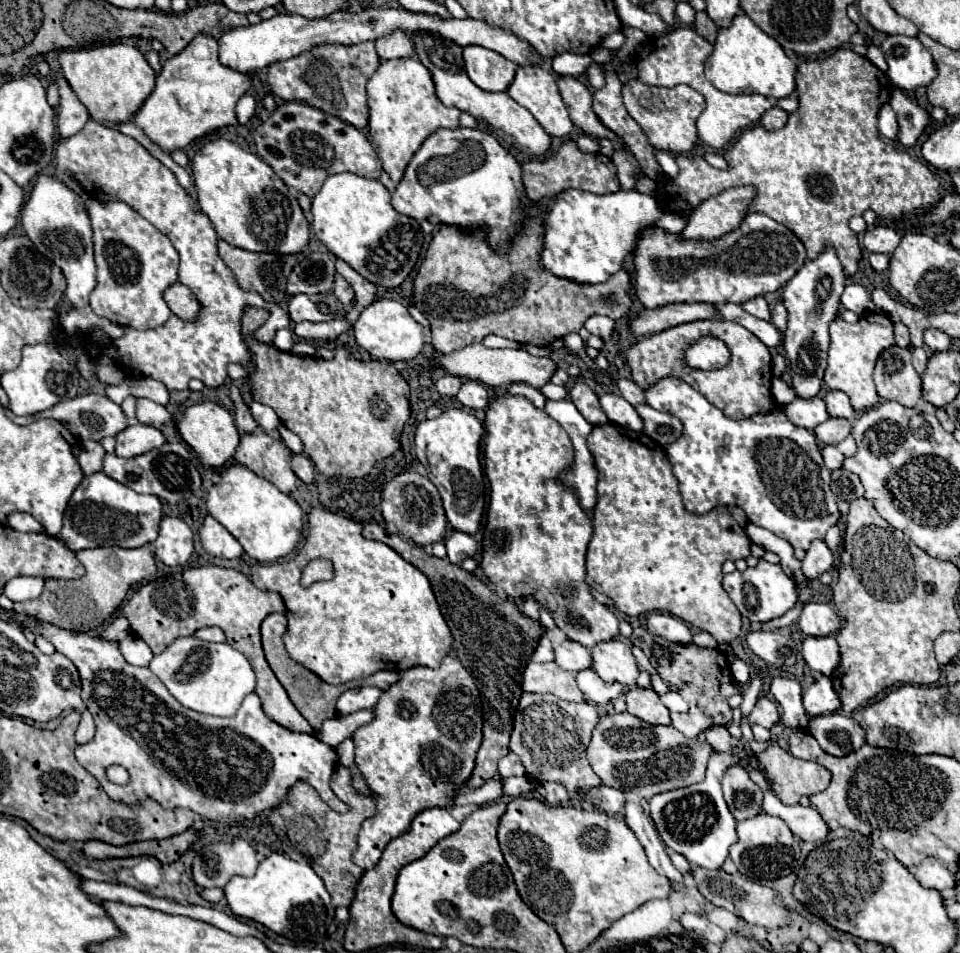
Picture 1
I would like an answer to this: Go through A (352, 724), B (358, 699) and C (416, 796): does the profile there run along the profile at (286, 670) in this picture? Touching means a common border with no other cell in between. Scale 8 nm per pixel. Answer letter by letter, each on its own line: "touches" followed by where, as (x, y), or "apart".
A: touches (324, 720)
B: touches (354, 688)
C: touches (393, 683)

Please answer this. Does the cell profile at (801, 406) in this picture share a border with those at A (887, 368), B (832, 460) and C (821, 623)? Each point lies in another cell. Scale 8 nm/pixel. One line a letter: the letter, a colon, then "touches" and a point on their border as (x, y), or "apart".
A: apart
B: apart
C: apart

